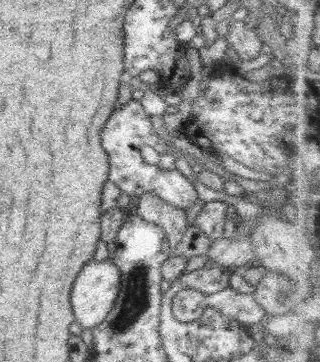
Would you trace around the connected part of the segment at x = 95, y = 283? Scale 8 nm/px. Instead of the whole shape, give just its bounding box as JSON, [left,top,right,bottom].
[70,259,121,329]

